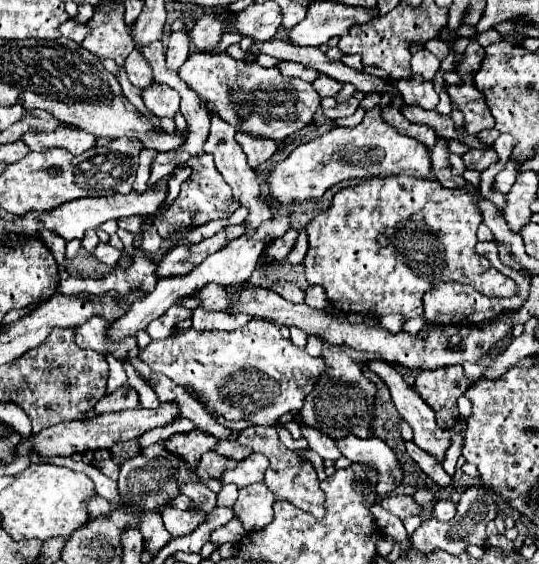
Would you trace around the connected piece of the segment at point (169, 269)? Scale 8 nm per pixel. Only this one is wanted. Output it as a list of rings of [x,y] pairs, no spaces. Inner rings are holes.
[[[241,223],[241,225],[227,225],[225,229],[215,233],[211,239],[205,239],[205,241],[201,241],[197,245],[173,247],[169,251],[169,255],[165,255],[161,259],[161,263],[157,265],[157,277],[171,277],[171,275],[189,273],[205,257],[209,257],[211,253],[223,249],[229,241],[245,235],[245,229],[247,229],[245,223]]]

